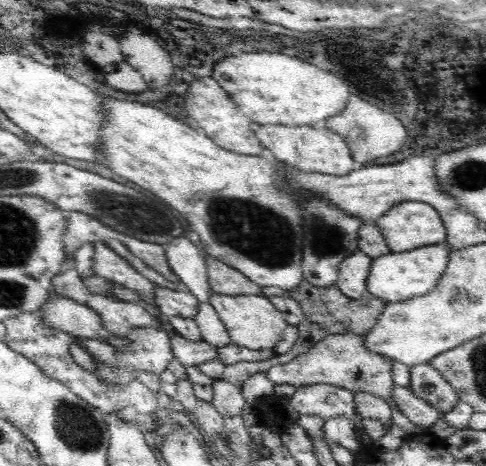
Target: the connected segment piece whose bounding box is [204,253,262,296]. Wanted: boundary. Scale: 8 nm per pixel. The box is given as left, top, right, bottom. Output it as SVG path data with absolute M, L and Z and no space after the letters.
M205 253L211 292L228 296L260 295L262 286L252 282L245 274L226 265L212 254Z

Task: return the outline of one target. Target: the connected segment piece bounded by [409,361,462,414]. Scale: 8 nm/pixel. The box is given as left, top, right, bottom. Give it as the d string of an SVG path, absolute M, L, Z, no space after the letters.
M431 361L411 366L410 374L409 386L414 393L422 399L427 399L428 403L440 408L445 414L452 412L462 402L454 387L440 370L431 365Z

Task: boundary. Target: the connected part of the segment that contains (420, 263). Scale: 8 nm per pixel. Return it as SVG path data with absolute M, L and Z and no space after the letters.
M444 241L434 245L420 246L402 253L390 253L373 259L367 280L367 290L387 303L402 302L408 298L424 296L433 288L448 266L451 246Z

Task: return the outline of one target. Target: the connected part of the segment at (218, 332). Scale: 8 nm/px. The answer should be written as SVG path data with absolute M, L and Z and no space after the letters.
M198 301L194 320L200 329L201 338L206 342L218 348L231 343L226 325L222 322L222 319L210 302Z

